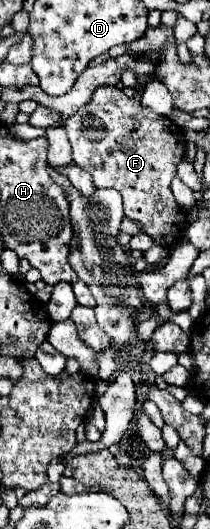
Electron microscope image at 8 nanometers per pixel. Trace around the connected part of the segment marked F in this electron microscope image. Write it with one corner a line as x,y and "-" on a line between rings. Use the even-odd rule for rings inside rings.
98,86
98,90
94,90
90,102
86,106
82,106
82,110
76,110
76,114
72,114
70,118
58,118
56,110
38,106
36,112
30,116
30,124
36,128
42,128
42,130
62,124
70,138
70,144
72,144
74,162
82,170
92,174
94,186
118,190
124,198
124,214
132,220
138,220
142,224
142,230
148,236
152,236
156,240
156,244
162,244
162,246
178,244
178,240
184,236
184,230
188,224
186,210
182,210
176,204
172,190
170,190
170,182
176,176
176,166
182,162
182,158
186,154
186,138
184,138
180,126
176,126
170,118
156,114
154,110
144,108
140,104
140,100
126,96
118,86

